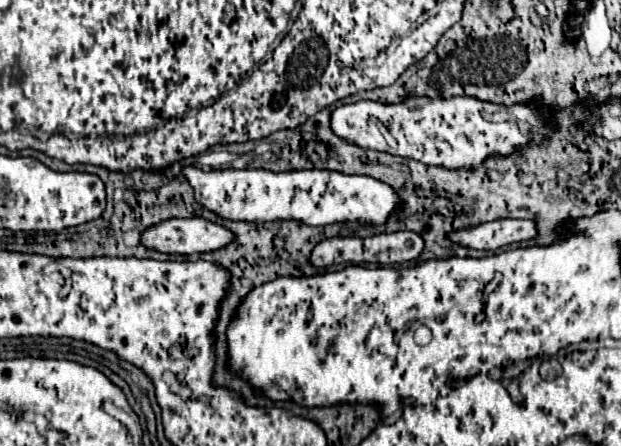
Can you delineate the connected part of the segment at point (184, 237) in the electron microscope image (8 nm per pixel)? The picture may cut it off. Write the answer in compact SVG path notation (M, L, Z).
M170 218L170 220L164 220L164 222L158 222L156 226L150 226L148 230L142 230L140 232L140 242L150 248L150 250L156 250L156 252L162 252L162 254L202 254L202 252L212 252L212 250L218 250L226 244L230 244L234 240L234 234L230 230L226 230L224 226L220 224L214 224L214 222L208 222L204 218Z

